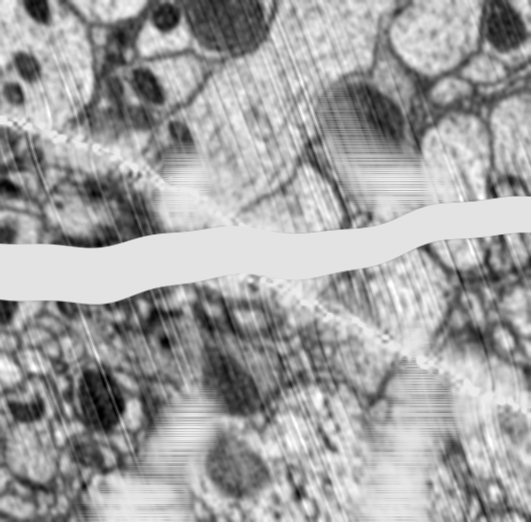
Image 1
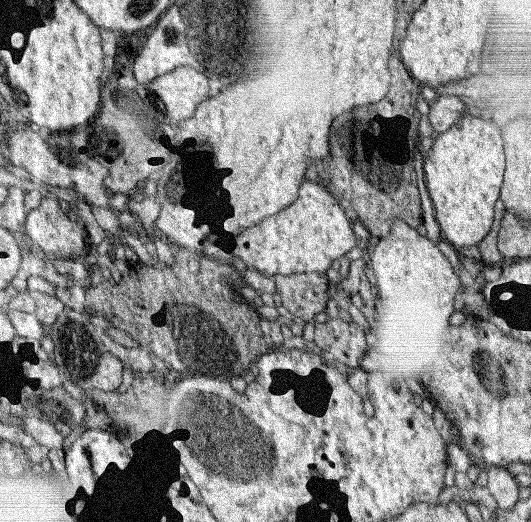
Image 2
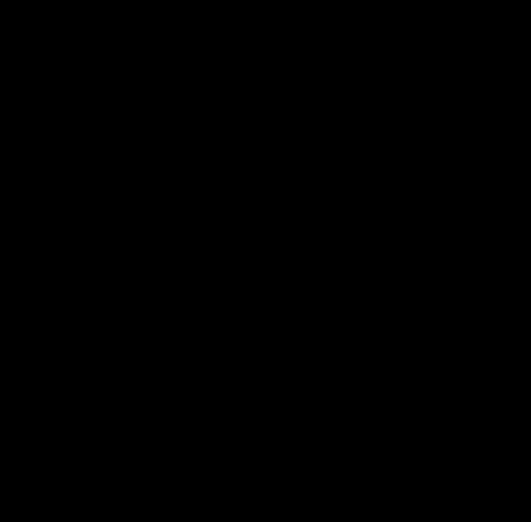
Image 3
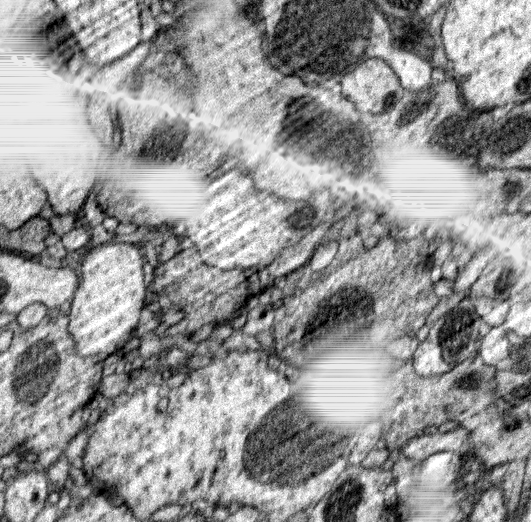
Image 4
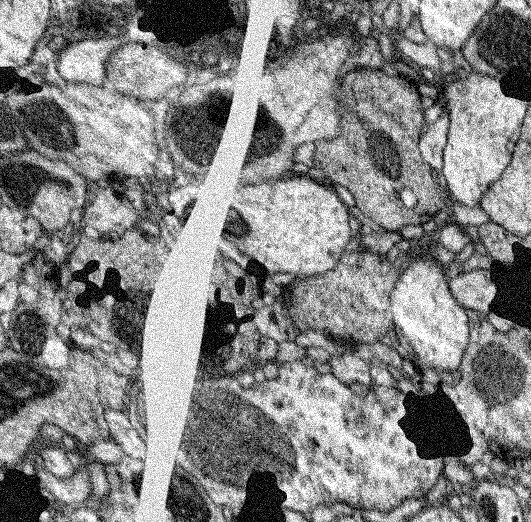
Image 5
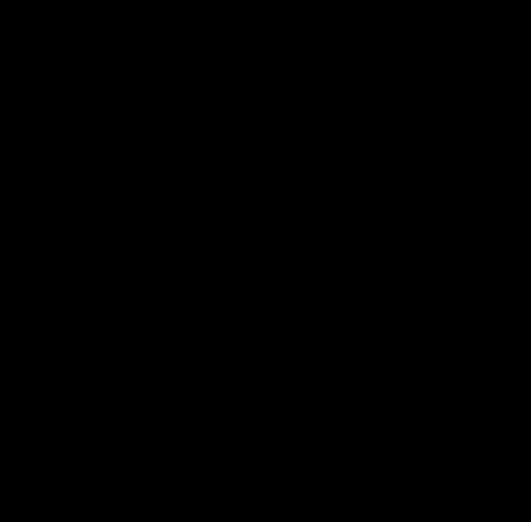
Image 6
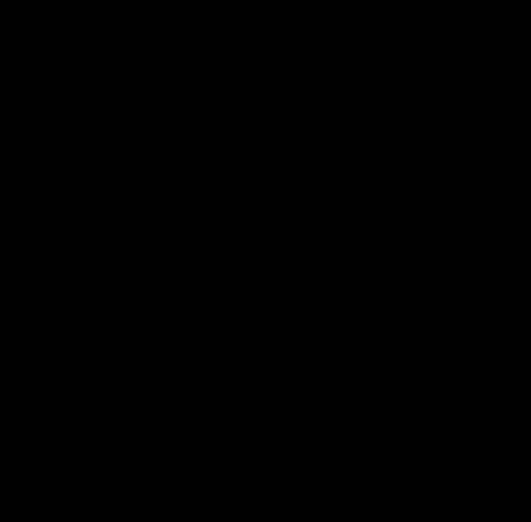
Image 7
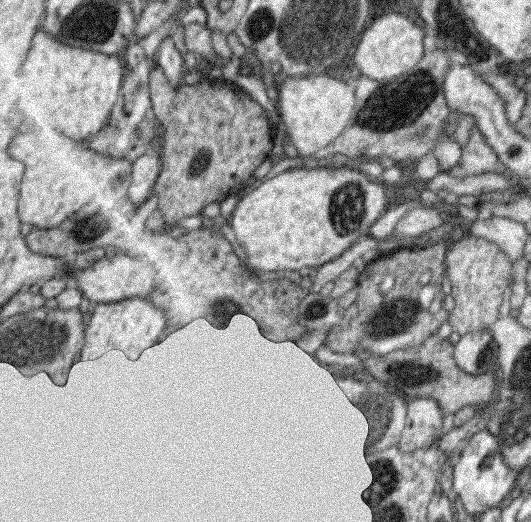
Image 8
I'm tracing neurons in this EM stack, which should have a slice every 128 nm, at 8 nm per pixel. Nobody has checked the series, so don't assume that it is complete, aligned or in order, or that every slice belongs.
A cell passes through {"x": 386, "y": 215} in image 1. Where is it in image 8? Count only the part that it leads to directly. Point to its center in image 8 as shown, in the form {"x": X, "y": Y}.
{"x": 120, "y": 334}

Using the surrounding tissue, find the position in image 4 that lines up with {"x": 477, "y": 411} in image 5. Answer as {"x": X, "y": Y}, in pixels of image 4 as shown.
{"x": 52, "y": 406}

